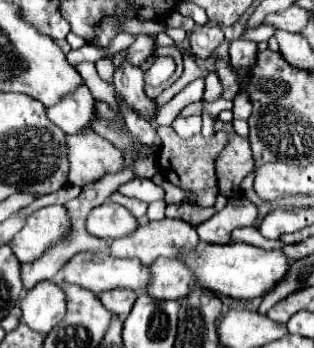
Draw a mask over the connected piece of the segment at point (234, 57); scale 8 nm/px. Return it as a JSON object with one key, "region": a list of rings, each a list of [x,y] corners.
{"region":[[[234,40],[234,42],[230,42],[230,48],[228,48],[232,66],[242,72],[254,64],[256,52],[258,52],[256,42],[248,42],[248,40]]]}

